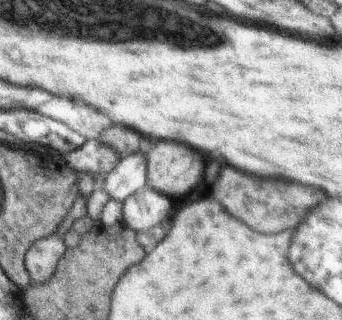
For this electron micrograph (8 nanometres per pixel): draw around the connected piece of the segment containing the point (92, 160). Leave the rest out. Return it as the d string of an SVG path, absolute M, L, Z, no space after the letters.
M99 140L85 142L81 148L76 148L65 156L68 166L76 171L93 172L103 177L115 170L120 161L119 154Z

